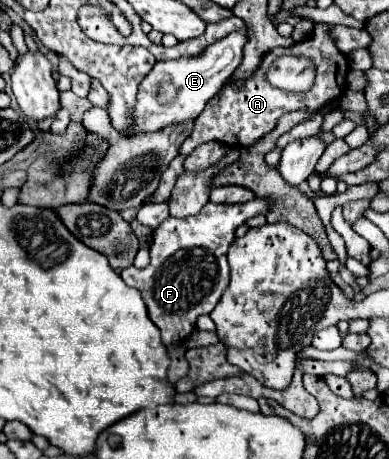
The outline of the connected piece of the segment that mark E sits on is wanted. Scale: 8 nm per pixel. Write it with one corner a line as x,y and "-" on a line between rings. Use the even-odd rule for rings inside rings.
247,28
231,32
223,40
211,44
201,56
179,58
169,62
157,62
153,70
139,84
135,106
135,132
157,132
171,124
193,122
205,108
207,100
231,78
243,58
243,46
247,42

